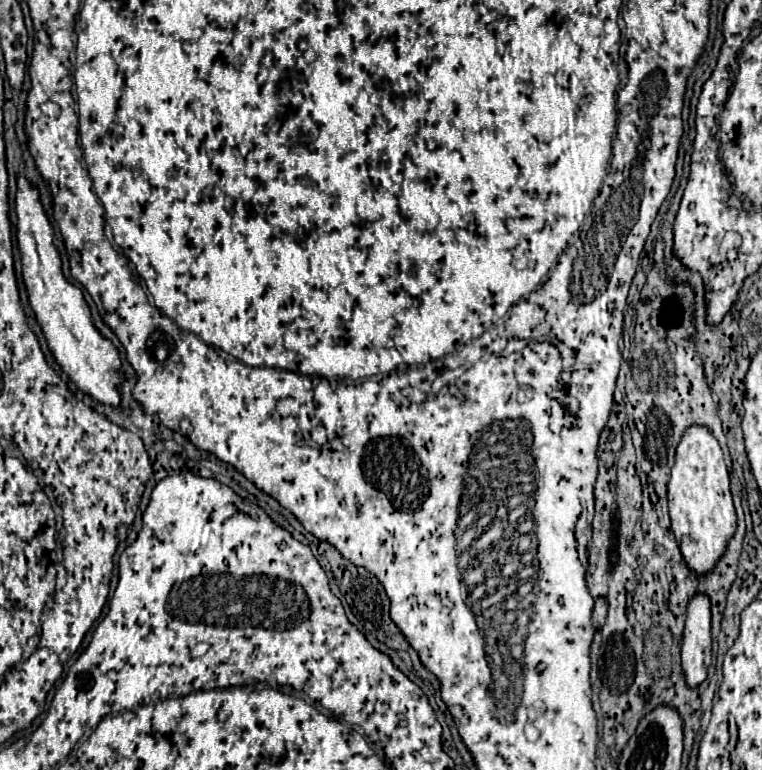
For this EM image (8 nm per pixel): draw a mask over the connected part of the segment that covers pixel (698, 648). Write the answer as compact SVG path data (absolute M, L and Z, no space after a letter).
M694 593L686 605L682 639L682 667L690 687L706 679L706 669L712 659L710 645L710 597L706 593Z

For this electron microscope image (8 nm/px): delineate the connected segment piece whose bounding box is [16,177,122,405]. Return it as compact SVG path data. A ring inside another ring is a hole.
M20 177L18 179L18 193L16 193L16 215L18 215L18 227L16 227L16 237L18 237L18 249L22 253L22 277L24 277L24 283L26 283L26 289L28 289L28 297L30 297L30 307L34 309L36 313L36 321L38 325L42 327L44 335L46 335L46 341L48 341L48 347L50 351L54 353L56 361L60 363L62 371L78 385L78 389L82 389L86 395L94 397L96 401L102 401L102 403L110 403L110 405L118 405L120 403L120 395L116 391L116 385L122 381L122 375L120 375L120 357L118 357L118 351L116 347L104 339L96 327L92 325L92 319L90 319L90 309L84 301L84 295L78 287L74 287L72 283L68 283L60 271L62 267L62 261L58 257L58 251L54 247L54 231L50 227L50 221L46 217L44 211L38 211L38 191L24 179Z

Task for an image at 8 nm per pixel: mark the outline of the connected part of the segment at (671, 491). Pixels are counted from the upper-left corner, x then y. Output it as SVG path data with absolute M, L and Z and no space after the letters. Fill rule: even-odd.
M690 425L676 447L676 461L668 479L668 509L672 531L686 565L698 575L708 573L724 555L726 545L736 531L736 513L722 449L704 425Z

